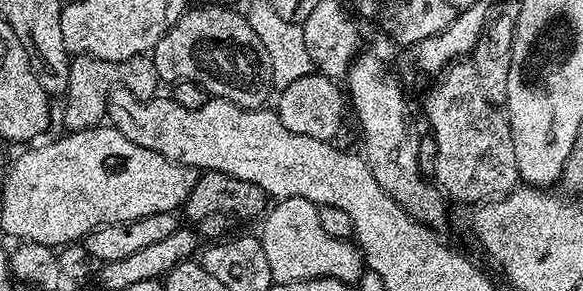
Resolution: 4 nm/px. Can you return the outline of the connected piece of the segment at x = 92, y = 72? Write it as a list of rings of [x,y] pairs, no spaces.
[[[77,55],[69,63],[69,91],[65,101],[65,129],[76,131],[94,128],[106,120],[105,98],[113,89],[131,91],[141,101],[158,96],[162,80],[155,71],[152,56],[142,55],[126,61],[99,61],[96,57]]]

